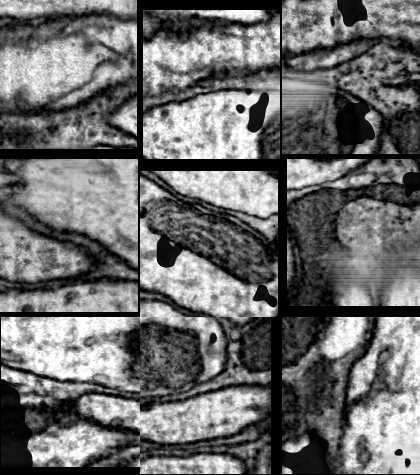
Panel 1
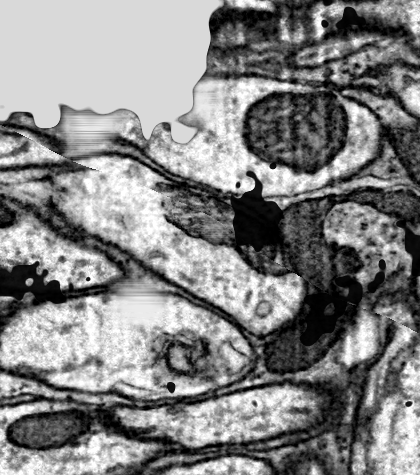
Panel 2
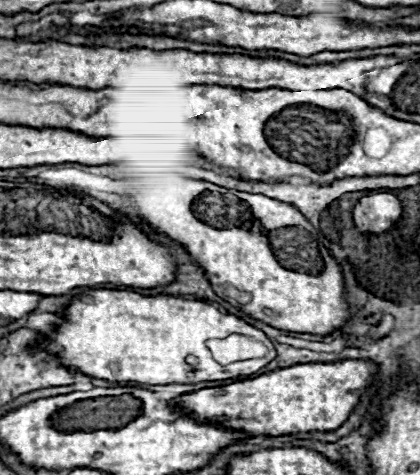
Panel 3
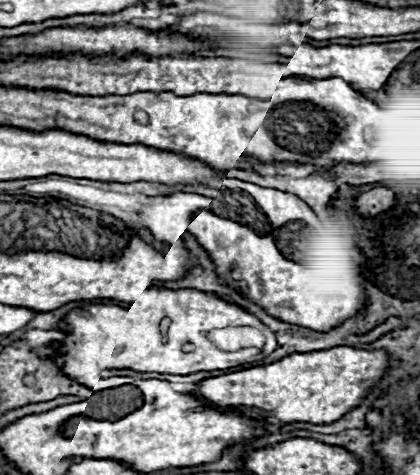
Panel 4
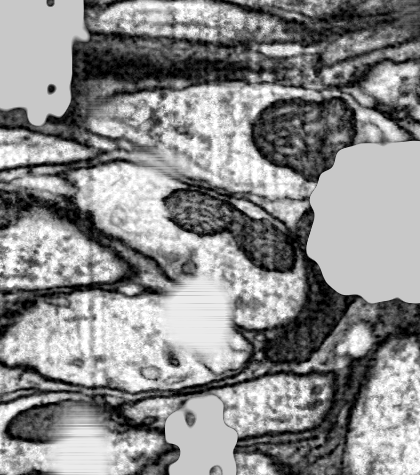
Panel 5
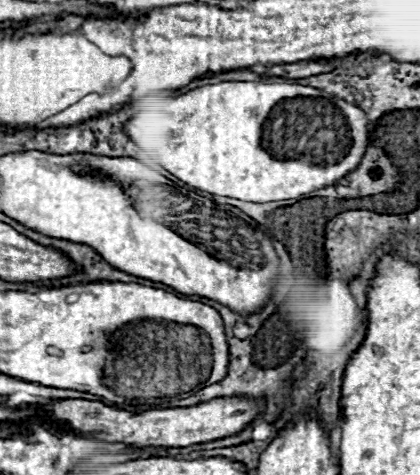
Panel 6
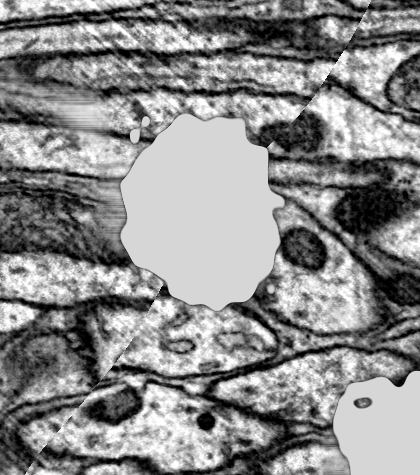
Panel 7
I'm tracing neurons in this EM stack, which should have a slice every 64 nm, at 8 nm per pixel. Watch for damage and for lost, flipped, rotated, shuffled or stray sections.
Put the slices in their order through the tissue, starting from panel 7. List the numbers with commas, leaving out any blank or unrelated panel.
7, 4, 3, 5, 2, 1, 6

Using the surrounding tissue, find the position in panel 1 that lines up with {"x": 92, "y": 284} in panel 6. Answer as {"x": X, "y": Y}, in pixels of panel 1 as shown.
{"x": 90, "y": 279}

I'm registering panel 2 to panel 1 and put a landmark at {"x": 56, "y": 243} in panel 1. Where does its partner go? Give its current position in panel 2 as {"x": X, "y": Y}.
{"x": 68, "y": 252}

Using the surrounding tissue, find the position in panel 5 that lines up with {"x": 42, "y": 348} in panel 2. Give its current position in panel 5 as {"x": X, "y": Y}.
{"x": 32, "y": 344}

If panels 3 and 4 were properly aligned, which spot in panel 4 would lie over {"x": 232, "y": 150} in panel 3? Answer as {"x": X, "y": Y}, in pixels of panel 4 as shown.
{"x": 217, "y": 163}

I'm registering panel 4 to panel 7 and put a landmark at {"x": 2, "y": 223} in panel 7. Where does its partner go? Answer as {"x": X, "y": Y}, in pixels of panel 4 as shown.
{"x": 1, "y": 227}

